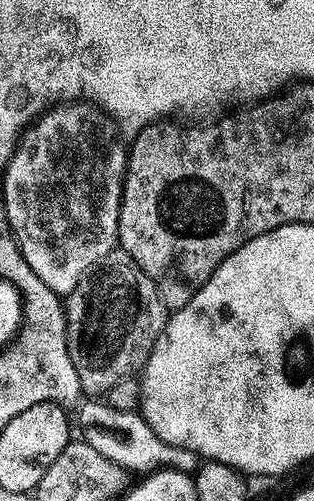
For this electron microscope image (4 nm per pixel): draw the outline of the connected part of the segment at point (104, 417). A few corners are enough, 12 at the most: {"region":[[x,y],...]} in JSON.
{"region":[[79,407],[82,439],[124,470],[192,475],[195,452],[165,444],[138,411]]}

